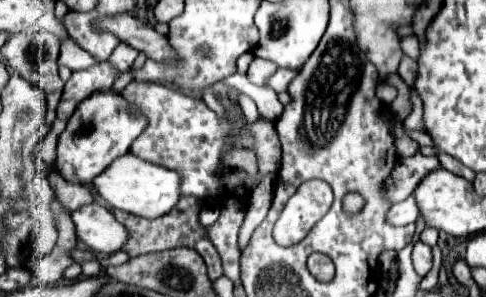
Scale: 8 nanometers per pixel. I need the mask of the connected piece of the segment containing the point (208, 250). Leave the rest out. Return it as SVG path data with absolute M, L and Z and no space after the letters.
M181 196L179 202L175 204L175 208L171 208L167 214L163 214L163 216L159 216L155 220L141 220L139 216L113 210L115 218L121 220L121 224L129 232L129 238L123 244L121 250L127 252L129 256L141 256L141 254L147 254L147 252L161 252L161 250L169 250L169 248L177 248L177 246L187 246L187 248L193 248L193 250L197 250L201 254L201 258L207 264L209 278L217 280L219 276L223 276L221 258L219 258L215 246L209 242L209 238L205 234L205 228L197 222L199 208L201 208L201 202L197 198L193 198L193 196Z

